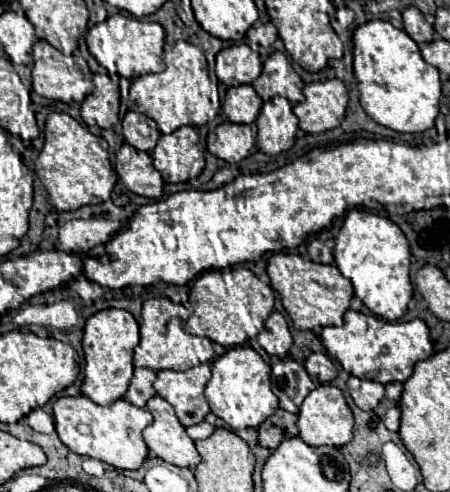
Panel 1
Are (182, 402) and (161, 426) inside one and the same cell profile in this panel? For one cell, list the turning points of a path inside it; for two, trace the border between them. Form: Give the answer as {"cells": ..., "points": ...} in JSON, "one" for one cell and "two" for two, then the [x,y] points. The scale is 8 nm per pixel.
{"cells":"two","points":[[157,394],[174,407],[180,423],[185,428],[205,421]]}

